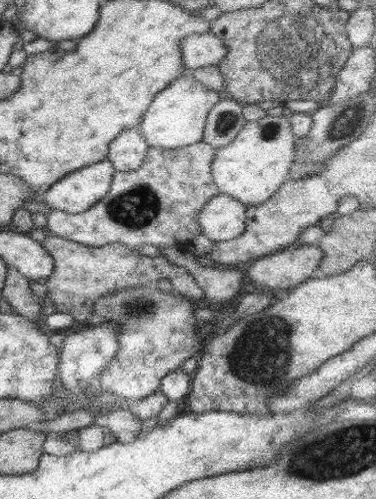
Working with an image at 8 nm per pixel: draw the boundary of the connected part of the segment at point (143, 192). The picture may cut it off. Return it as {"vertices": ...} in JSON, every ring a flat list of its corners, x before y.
{"vertices":[[199,141,193,145,177,147,177,149,147,148,145,161,133,171,115,171,112,188,98,203,95,203,83,214,65,214,61,211,51,210,46,213,47,229,53,235,62,239,87,245,88,247,101,247,107,244,119,244,127,247,129,251,137,251,141,245,149,244,155,247,176,247,178,243,188,242,201,233,196,214,211,197,219,195,217,187,213,184,211,164,215,158,216,149]]}

